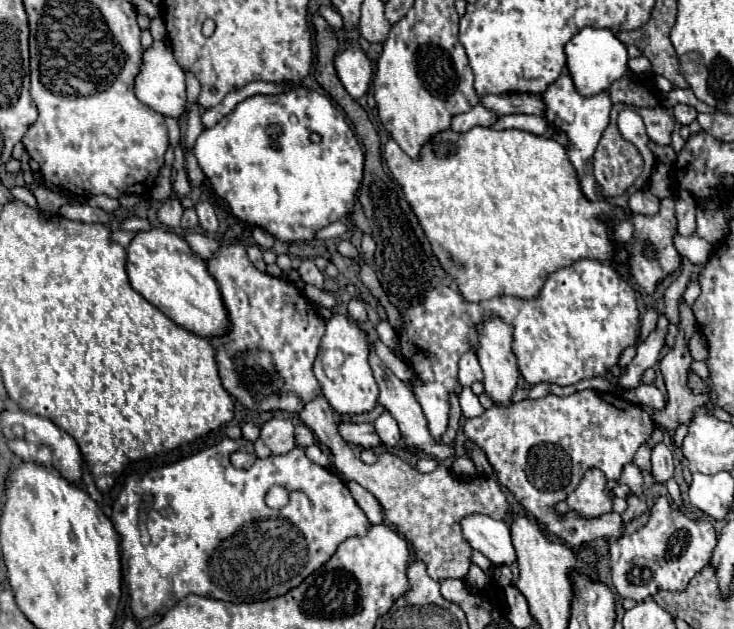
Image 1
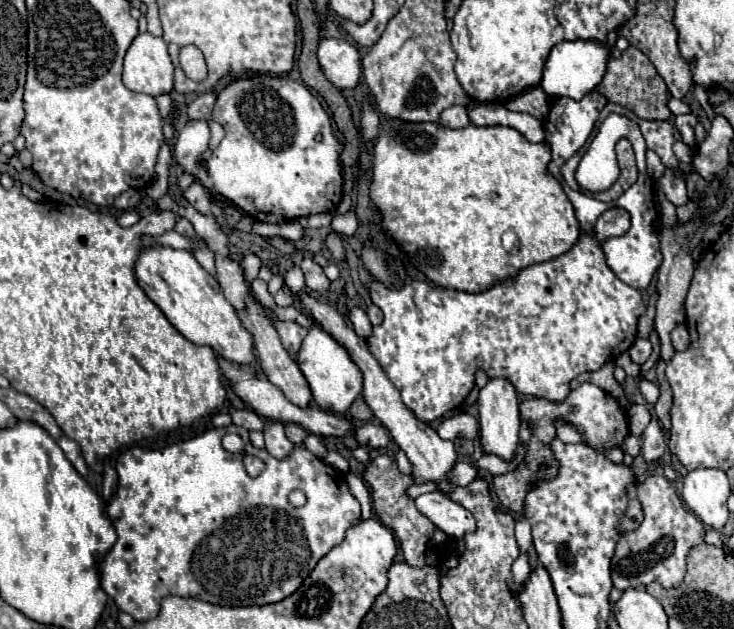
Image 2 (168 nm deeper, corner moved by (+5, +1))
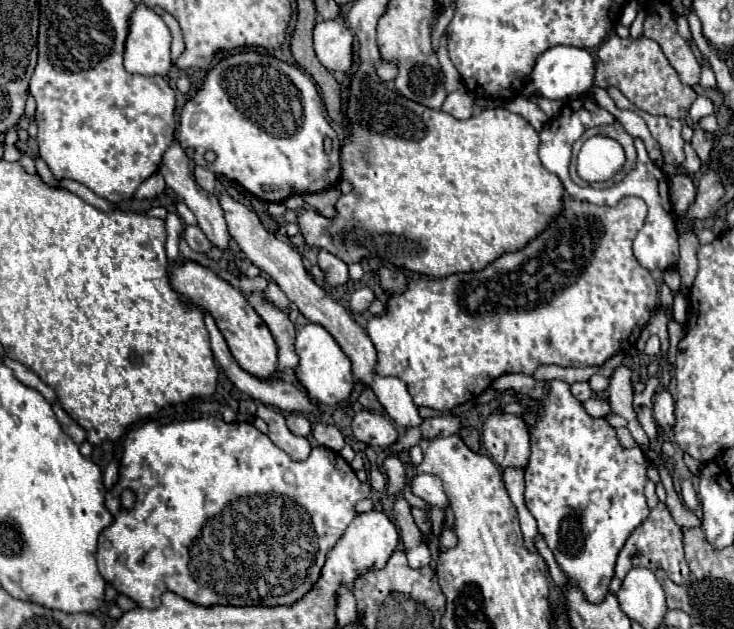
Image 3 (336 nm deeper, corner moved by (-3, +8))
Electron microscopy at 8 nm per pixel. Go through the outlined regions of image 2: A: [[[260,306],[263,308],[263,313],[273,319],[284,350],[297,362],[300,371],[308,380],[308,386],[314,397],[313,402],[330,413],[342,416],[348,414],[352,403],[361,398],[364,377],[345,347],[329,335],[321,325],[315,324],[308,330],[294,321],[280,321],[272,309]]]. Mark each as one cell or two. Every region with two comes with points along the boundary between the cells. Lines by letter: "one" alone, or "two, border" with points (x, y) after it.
A: two, border (309, 330), (300, 343), (296, 356), (297, 361)

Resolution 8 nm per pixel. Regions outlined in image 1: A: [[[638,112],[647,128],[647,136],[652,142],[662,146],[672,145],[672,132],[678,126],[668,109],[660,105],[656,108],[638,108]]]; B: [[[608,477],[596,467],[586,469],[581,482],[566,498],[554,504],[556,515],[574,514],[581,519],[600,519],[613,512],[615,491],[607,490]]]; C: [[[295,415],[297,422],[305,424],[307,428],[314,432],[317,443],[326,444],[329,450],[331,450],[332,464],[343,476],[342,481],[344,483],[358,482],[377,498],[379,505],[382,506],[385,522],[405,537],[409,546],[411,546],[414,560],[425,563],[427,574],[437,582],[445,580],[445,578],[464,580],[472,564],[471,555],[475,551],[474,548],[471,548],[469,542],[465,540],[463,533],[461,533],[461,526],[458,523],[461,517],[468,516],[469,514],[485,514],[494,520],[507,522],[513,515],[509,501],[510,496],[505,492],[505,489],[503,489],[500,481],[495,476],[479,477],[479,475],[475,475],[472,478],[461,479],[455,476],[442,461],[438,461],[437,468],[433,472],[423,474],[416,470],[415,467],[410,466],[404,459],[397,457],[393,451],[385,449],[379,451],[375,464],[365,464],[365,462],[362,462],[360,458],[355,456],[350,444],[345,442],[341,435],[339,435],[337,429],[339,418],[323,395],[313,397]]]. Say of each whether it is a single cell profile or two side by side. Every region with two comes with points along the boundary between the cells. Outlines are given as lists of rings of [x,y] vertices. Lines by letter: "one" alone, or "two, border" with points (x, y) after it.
A: one
B: one
C: one

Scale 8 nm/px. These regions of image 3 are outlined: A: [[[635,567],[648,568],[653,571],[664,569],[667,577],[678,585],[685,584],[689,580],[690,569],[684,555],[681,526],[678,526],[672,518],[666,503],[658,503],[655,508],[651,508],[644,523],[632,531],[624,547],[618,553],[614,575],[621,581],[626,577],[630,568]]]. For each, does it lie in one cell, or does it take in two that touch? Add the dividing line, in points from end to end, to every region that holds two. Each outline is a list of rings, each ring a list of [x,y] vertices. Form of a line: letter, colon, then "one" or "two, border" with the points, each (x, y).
A: one

